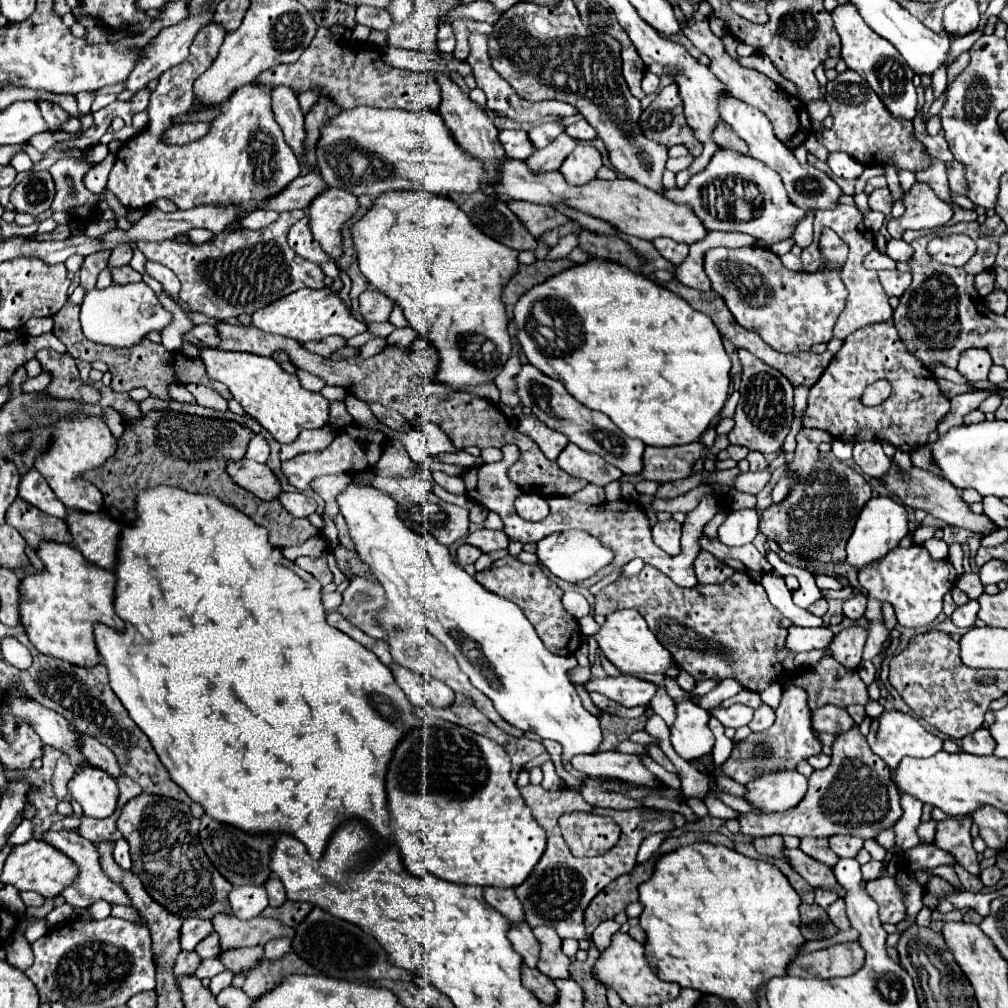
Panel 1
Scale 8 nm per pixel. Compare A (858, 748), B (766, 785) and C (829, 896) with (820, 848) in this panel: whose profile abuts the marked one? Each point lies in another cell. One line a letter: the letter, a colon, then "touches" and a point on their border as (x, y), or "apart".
A: touches (814, 837)
B: apart
C: apart

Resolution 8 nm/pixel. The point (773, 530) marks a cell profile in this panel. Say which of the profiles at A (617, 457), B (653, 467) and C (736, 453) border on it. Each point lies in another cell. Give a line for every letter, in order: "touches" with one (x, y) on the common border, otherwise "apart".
A: apart
B: apart
C: apart

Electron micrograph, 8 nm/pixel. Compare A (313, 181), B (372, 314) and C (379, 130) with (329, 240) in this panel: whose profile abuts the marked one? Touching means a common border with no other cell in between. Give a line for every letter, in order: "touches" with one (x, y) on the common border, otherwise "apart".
A: touches (316, 197)
B: apart
C: touches (345, 189)

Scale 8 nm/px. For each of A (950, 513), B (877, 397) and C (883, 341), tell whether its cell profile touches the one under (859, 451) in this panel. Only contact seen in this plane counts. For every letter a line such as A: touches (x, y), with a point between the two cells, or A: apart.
A: touches (888, 469)
B: apart
C: touches (869, 440)

